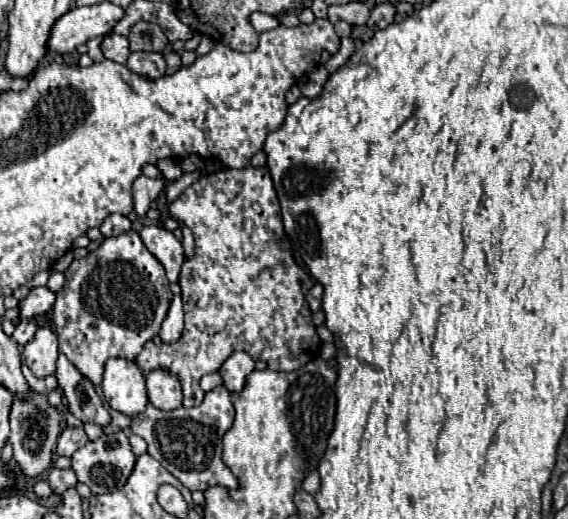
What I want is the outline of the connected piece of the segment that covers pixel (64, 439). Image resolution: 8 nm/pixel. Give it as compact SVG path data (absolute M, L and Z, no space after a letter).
M64 428L58 438L58 456L72 456L78 448L82 448L88 442L88 436L82 428Z

